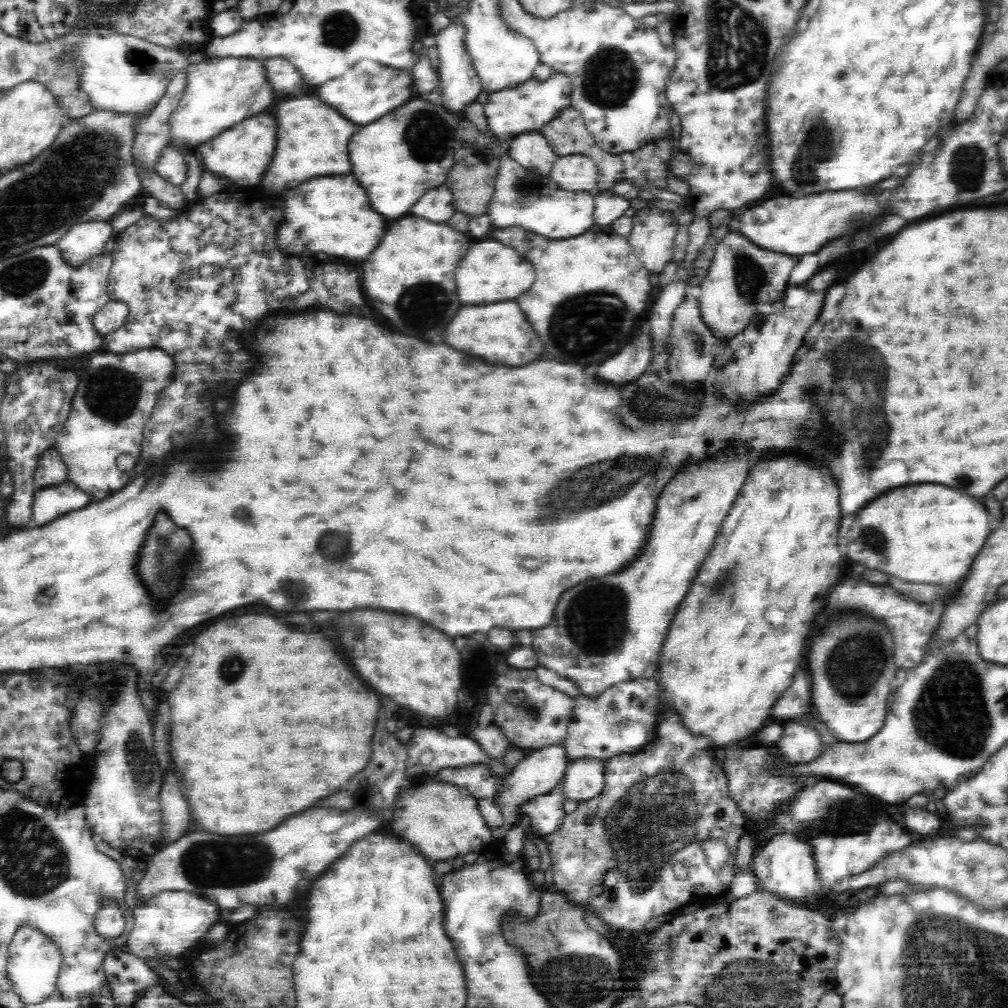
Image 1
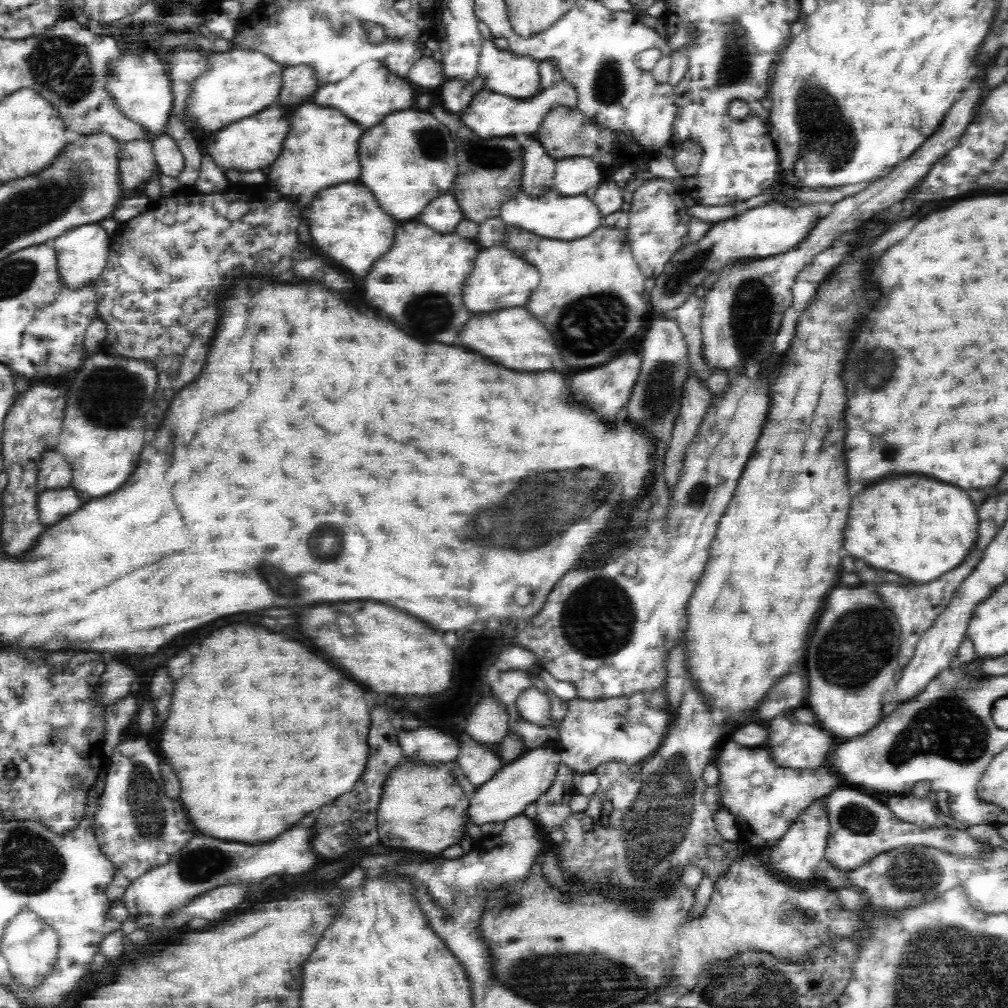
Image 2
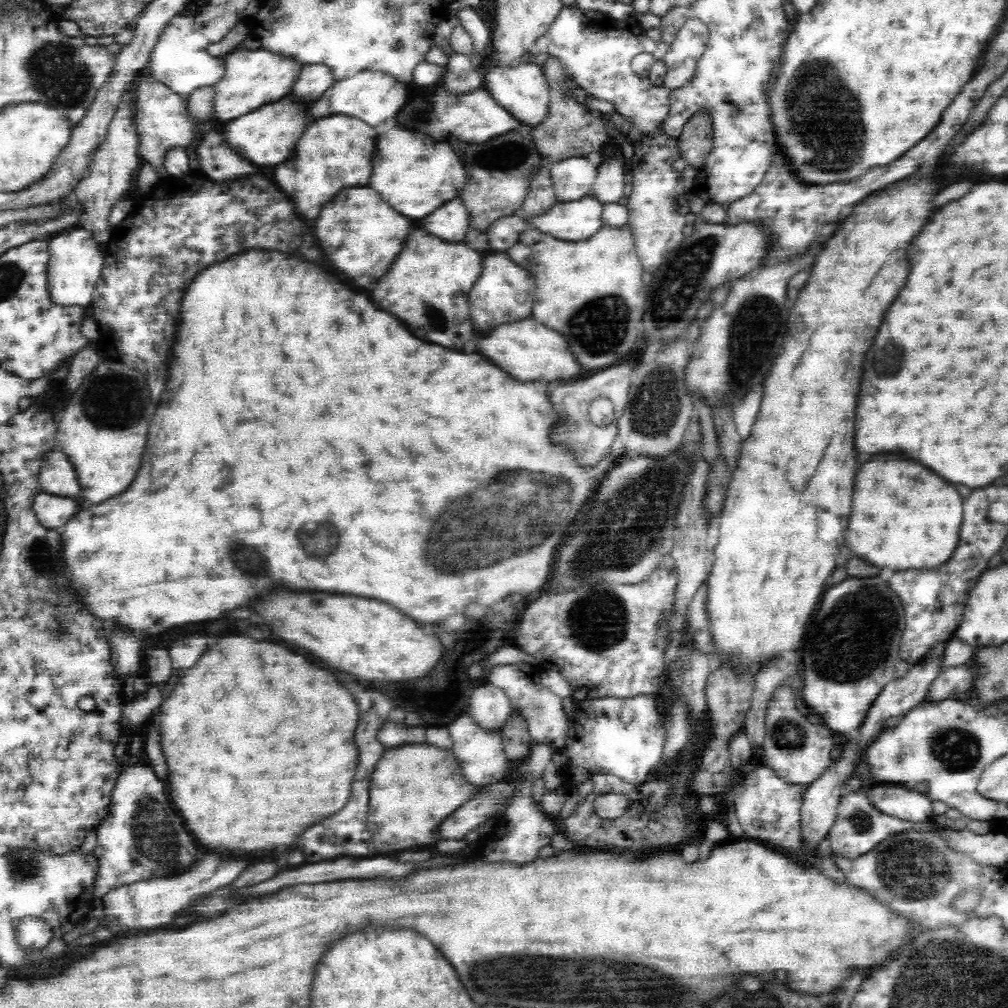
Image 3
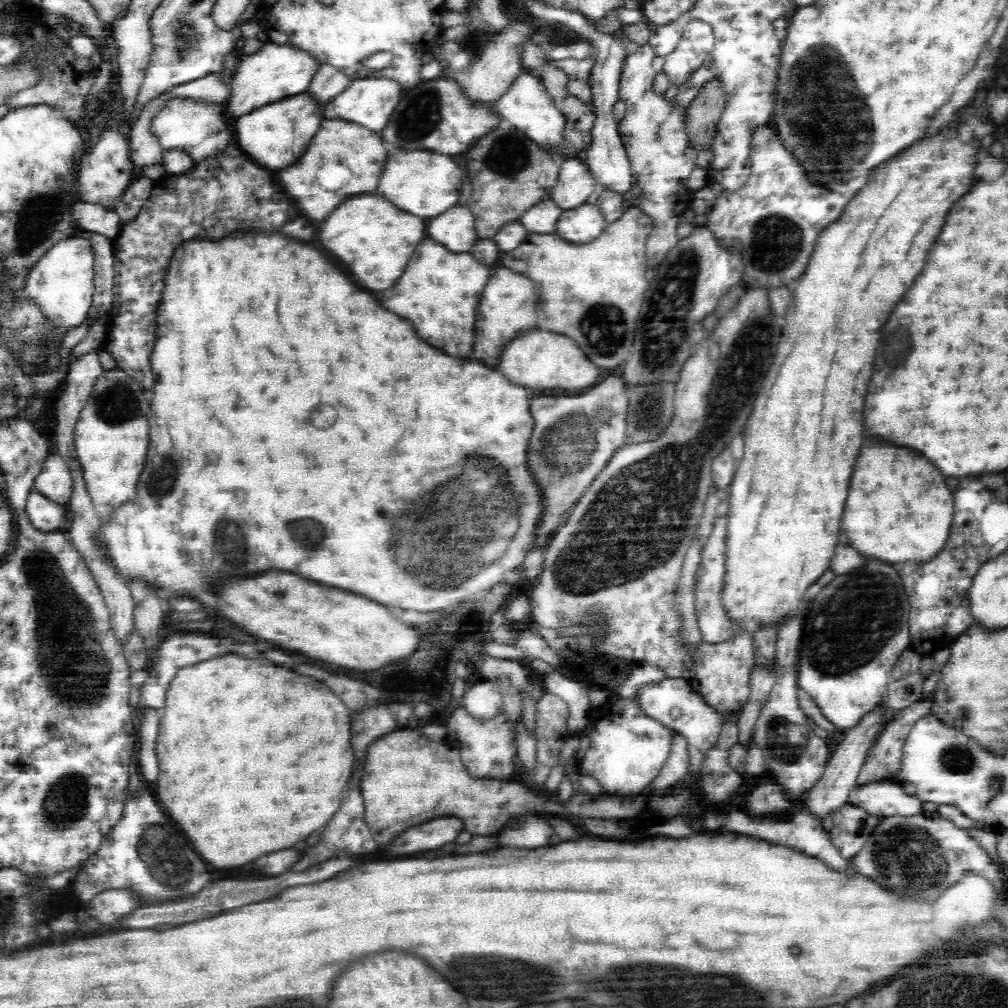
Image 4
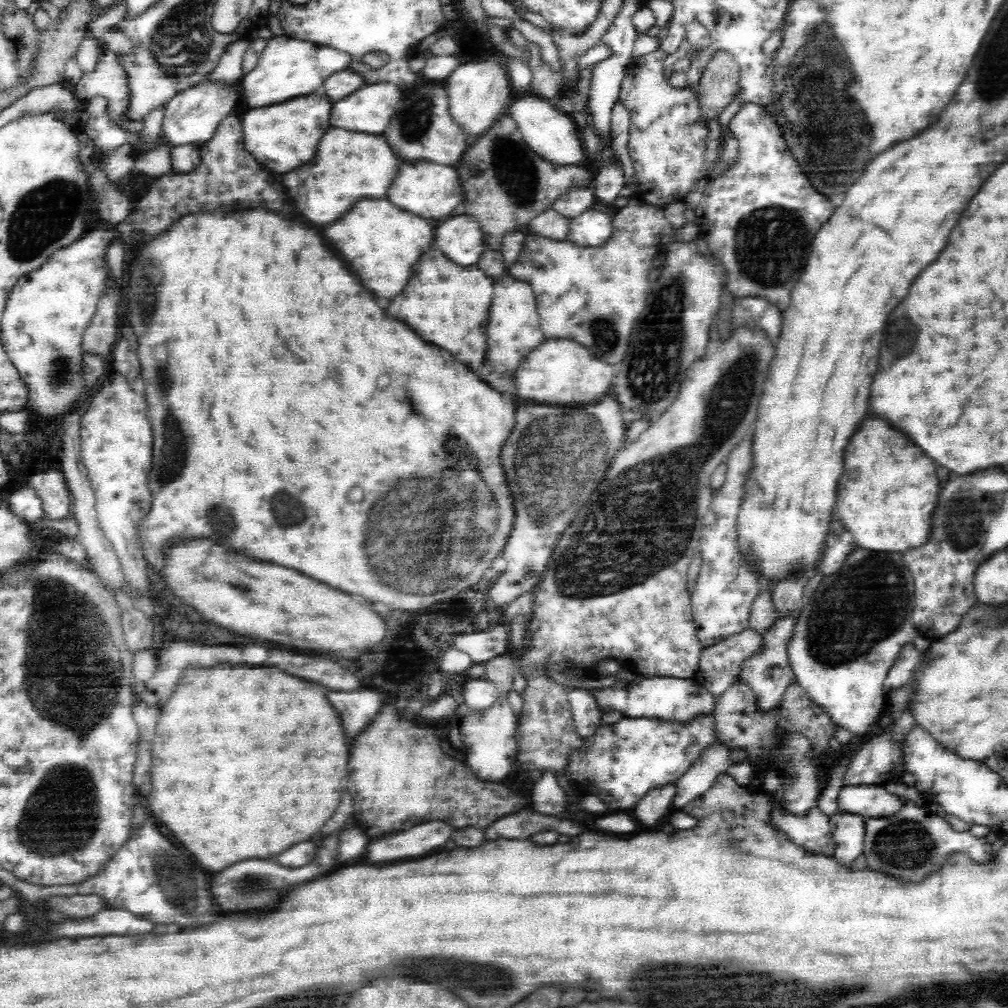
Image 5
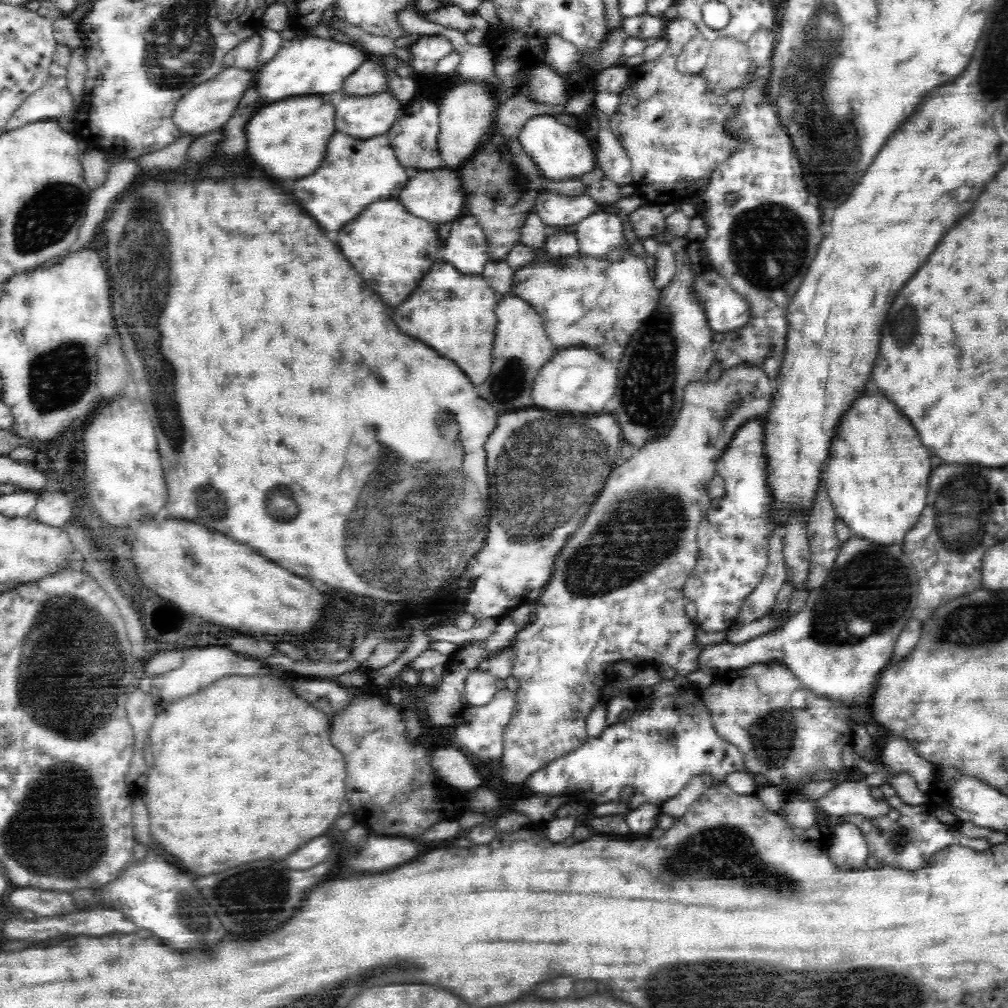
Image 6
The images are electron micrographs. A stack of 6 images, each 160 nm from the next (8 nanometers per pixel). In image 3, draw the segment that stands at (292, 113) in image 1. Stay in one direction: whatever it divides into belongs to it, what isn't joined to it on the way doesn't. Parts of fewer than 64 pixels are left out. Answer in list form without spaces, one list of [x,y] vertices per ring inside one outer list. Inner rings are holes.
[[[326,116],[306,124],[294,146],[290,160],[274,168],[276,186],[288,194],[294,208],[308,220],[314,220],[320,208],[346,186],[366,186],[372,170],[372,140],[376,130],[356,117]]]

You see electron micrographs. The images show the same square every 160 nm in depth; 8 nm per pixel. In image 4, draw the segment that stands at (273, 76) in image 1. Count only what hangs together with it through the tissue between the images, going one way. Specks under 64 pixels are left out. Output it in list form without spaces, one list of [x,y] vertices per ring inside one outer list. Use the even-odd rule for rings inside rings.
[[[320,64],[318,72],[314,75],[308,92],[318,102],[331,101],[338,93],[341,93],[352,80],[341,70],[327,64]]]

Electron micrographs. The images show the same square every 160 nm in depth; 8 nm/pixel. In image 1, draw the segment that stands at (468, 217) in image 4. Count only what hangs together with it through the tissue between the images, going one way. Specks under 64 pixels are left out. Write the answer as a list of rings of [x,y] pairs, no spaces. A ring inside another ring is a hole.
[[[444,184],[428,190],[412,204],[412,214],[438,223],[446,223],[454,211],[452,194]]]

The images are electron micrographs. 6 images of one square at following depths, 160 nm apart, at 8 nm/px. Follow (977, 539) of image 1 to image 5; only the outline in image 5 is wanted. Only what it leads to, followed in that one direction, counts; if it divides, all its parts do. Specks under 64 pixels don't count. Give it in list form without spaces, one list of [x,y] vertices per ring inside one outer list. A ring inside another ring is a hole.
[[[864,418],[848,441],[850,444],[844,446],[848,460],[844,460],[840,498],[834,502],[836,514],[845,530],[854,536],[854,543],[865,550],[904,552],[923,546],[930,536],[932,510],[940,492],[936,464],[916,444],[908,444],[896,428],[888,428],[884,420]]]

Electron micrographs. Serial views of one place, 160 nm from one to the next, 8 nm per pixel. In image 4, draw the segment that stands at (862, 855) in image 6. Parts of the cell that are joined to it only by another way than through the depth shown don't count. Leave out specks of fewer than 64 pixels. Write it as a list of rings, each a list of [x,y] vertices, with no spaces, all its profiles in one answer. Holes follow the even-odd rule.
[[[844,804],[832,816],[833,827],[828,831],[832,845],[846,861],[862,850],[880,818],[871,816],[856,805]]]

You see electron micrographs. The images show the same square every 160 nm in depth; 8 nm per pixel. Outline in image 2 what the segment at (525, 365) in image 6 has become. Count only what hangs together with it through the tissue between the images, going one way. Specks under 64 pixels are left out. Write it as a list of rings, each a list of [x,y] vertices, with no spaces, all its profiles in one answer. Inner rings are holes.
[[[490,246],[477,252],[478,256],[473,260],[473,267],[464,284],[462,284],[462,296],[464,304],[470,312],[488,312],[488,308],[510,308],[512,304],[524,306],[528,296],[536,290],[540,274],[535,266],[530,266],[528,261],[516,258],[510,250],[502,246]]]

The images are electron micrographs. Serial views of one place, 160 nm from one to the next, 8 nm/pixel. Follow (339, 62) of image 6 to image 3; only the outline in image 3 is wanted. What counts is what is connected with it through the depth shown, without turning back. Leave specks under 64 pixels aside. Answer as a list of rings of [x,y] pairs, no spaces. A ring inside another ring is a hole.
[[[242,45],[221,58],[225,68],[224,76],[211,86],[213,97],[209,116],[214,123],[217,120],[226,122],[226,120],[240,118],[248,112],[258,110],[260,106],[282,100],[289,94],[293,80],[301,66],[285,56],[262,49],[248,50]]]

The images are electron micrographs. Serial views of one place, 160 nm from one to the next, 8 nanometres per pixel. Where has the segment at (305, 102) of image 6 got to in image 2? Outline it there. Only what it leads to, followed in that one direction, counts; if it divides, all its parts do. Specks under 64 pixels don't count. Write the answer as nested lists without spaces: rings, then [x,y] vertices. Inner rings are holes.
[[[272,106],[256,116],[248,116],[238,120],[218,132],[205,137],[202,143],[203,150],[212,162],[224,172],[252,172],[270,166],[278,154],[280,154],[280,144],[284,140],[284,132],[288,132],[288,118],[286,112],[280,110],[278,106]]]

